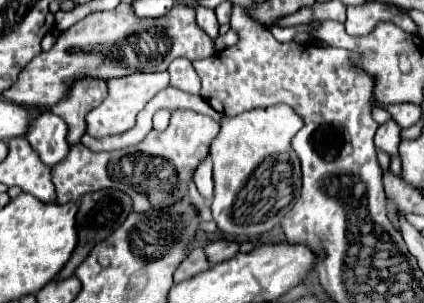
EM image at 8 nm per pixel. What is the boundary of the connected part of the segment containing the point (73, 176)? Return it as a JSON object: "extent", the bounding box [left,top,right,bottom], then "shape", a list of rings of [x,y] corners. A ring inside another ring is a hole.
{"extent":[52,109,220,211],"shape":[[[190,109],[172,111],[170,125],[164,131],[150,131],[140,143],[122,151],[92,153],[84,145],[72,145],[64,161],[52,167],[52,183],[56,187],[56,201],[78,201],[84,193],[98,189],[120,189],[134,201],[134,211],[164,209],[188,195],[188,179],[210,151],[210,141],[218,135],[220,125],[202,113]]]}

